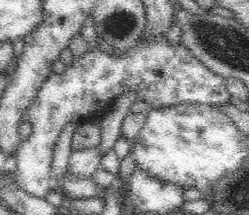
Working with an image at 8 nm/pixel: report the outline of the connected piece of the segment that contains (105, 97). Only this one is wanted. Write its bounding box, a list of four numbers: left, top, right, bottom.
[16,34,230,198]

